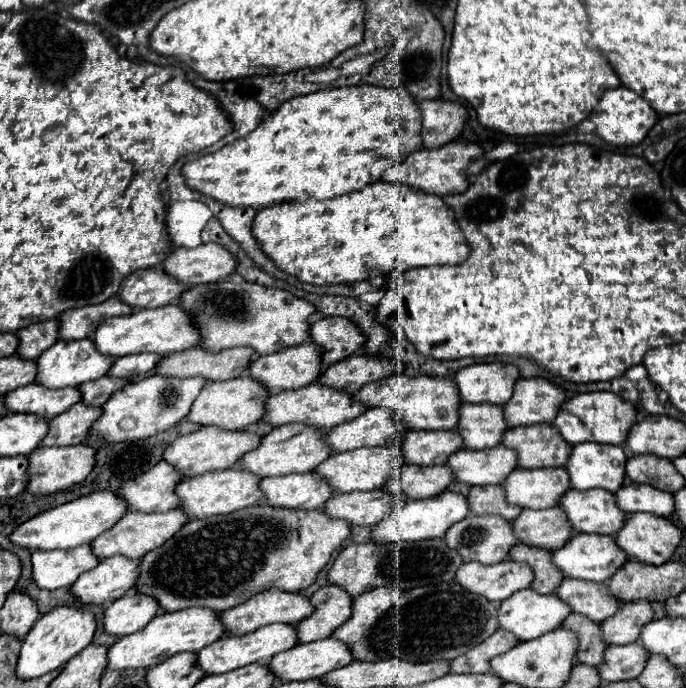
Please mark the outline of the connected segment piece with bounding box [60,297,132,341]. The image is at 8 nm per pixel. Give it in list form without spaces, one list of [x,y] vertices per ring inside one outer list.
[[[112,297],[98,305],[78,307],[72,311],[66,311],[60,315],[60,339],[72,341],[72,339],[86,339],[94,335],[96,327],[114,315],[130,315],[132,307],[126,305],[122,299]]]

